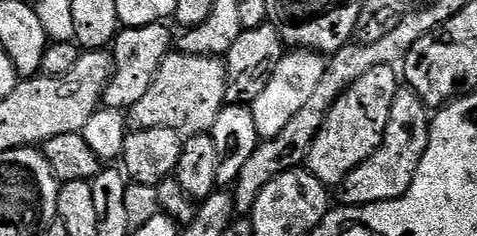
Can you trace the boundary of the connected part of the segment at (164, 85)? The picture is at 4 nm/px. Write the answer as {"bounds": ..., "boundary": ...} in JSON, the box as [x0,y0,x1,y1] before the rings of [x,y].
{"bounds":[127,53,226,136],"boundary":[[[195,53],[167,55],[160,65],[148,92],[127,112],[133,130],[148,128],[174,129],[180,136],[205,135],[215,124],[218,110],[226,103],[226,65],[221,58]]]}

